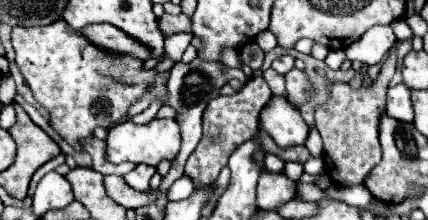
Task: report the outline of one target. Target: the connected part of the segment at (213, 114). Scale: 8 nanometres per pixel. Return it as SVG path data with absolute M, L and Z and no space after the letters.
M256 76L240 92L236 92L232 96L218 96L218 98L210 100L210 104L206 106L204 116L202 116L202 128L204 128L202 140L200 140L198 148L190 154L190 158L184 166L184 176L188 176L194 182L196 190L202 190L204 186L212 184L218 178L220 170L228 164L230 154L260 130L258 114L260 114L260 108L270 98L272 98L272 92L270 92L268 84L264 82L262 76Z

